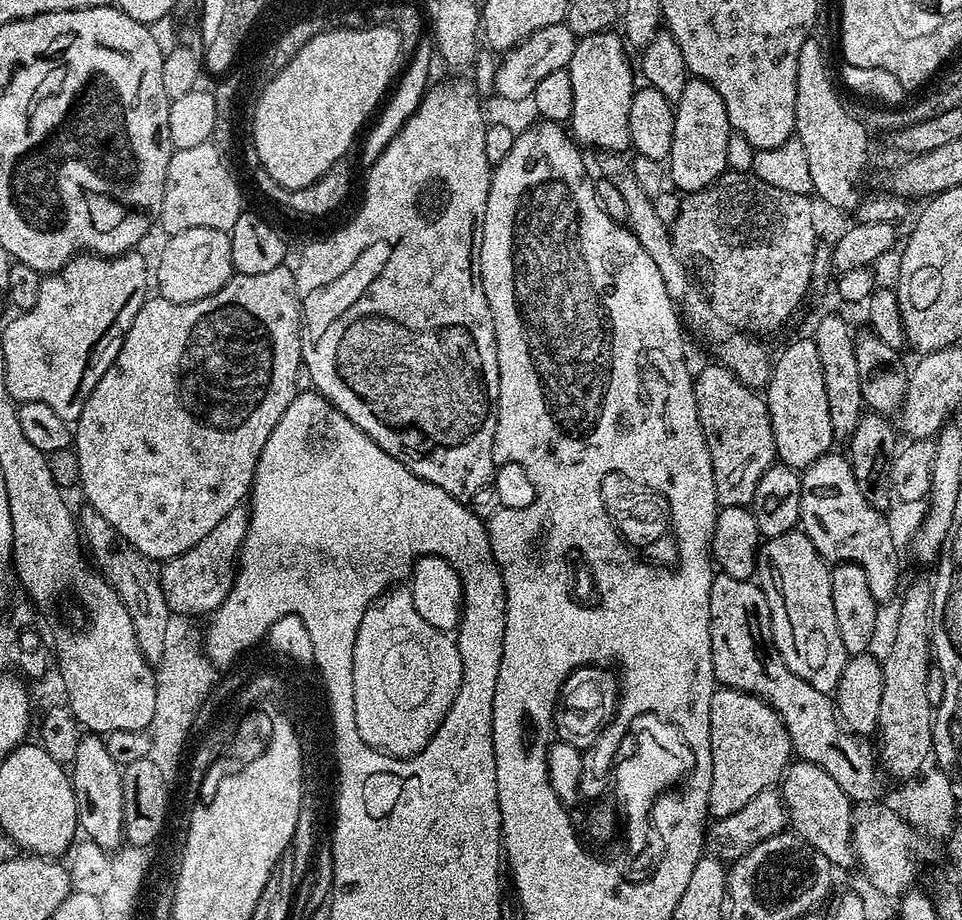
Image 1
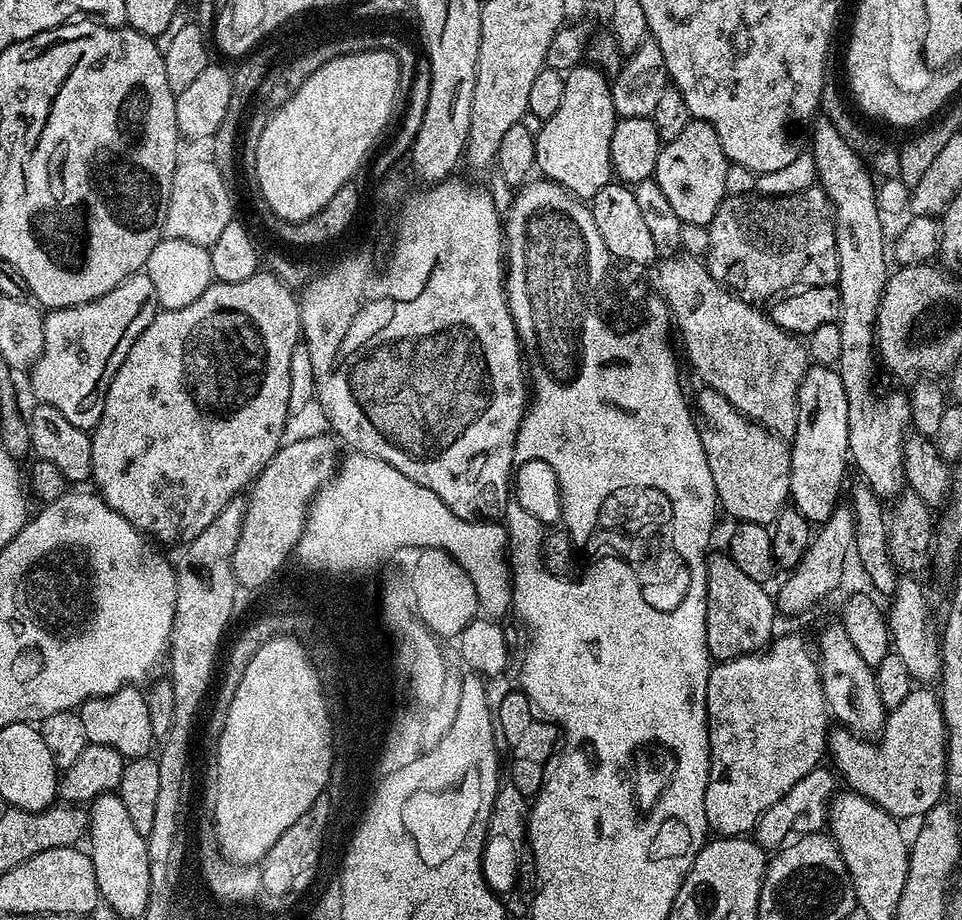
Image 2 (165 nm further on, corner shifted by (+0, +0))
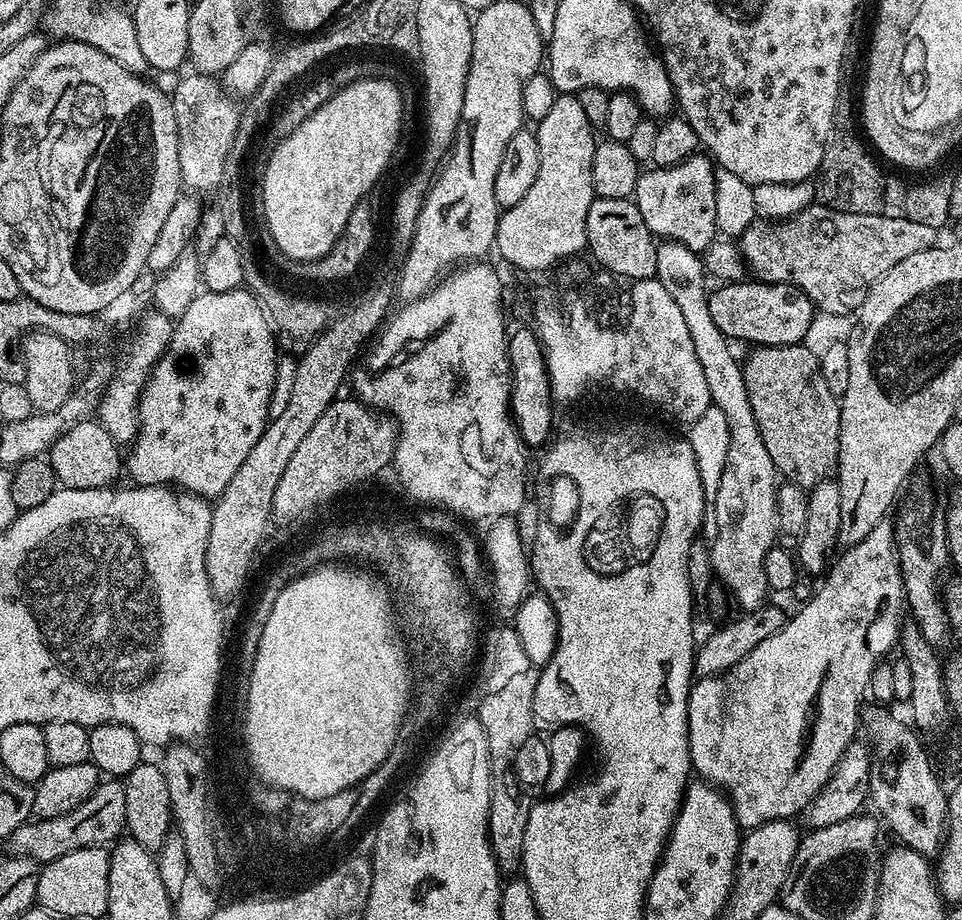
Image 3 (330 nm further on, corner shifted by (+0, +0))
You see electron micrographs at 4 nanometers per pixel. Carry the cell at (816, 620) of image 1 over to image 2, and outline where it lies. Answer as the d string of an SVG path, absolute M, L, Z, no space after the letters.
M839 626L828 628L820 636L820 652L818 648L818 663L820 665L820 681L824 697L828 703L829 713L836 716L841 725L848 731L856 733L861 738L872 738L883 729L886 719L886 709L882 698L878 698L878 686L876 685L876 674L874 669L865 662L854 650L854 645L850 643L850 638L846 638L846 630Z

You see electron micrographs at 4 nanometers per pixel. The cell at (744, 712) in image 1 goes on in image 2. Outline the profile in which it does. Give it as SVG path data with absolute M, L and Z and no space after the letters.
M780 636L769 643L768 647L759 651L751 652L748 656L739 656L733 660L721 660L708 673L708 685L706 686L706 698L708 699L708 741L710 742L710 778L706 786L706 818L708 819L709 829L717 837L721 836L744 836L751 833L756 827L758 818L762 818L762 814L766 814L766 810L770 810L770 806L774 806L774 802L778 802L778 798L782 798L782 794L786 794L786 790L790 790L790 786L794 786L794 782L798 782L802 778L806 778L806 774L810 774L810 770L814 770L821 763L822 757L826 752L828 743L828 734L830 731L830 713L828 703L824 697L822 690L822 682L820 681L820 665L817 657L808 649L808 644L800 636Z

